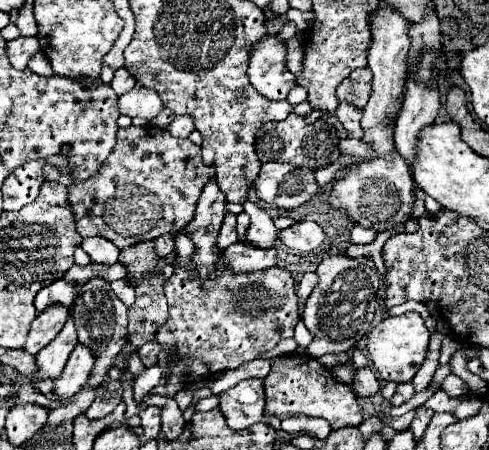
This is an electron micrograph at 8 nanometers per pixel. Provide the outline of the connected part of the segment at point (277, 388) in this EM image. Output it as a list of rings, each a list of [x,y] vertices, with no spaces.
[[[291,353],[276,357],[269,376],[263,380],[265,388],[265,414],[285,420],[289,416],[315,416],[325,418],[333,430],[345,426],[359,426],[363,422],[363,408],[355,398],[349,384],[339,382],[331,370],[309,370],[307,355]]]

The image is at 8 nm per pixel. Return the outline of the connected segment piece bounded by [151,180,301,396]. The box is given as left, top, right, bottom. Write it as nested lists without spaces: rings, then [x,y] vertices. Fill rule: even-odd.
[[[211,180],[201,192],[195,218],[185,228],[195,246],[193,258],[185,268],[181,268],[175,256],[175,272],[163,284],[163,292],[169,302],[169,320],[155,334],[155,342],[161,344],[157,364],[163,368],[163,374],[151,394],[175,396],[181,386],[193,378],[209,378],[223,370],[235,370],[275,348],[281,338],[291,338],[293,328],[301,320],[295,280],[289,270],[267,268],[253,272],[257,278],[235,278],[237,272],[223,266],[223,256],[217,248],[223,216],[223,192],[217,182]],[[173,348],[173,366],[167,368],[167,358]]]

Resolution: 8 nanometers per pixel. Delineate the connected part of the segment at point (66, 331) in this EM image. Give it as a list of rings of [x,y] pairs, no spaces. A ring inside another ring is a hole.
[[[69,308],[69,318],[67,318],[67,324],[63,326],[63,330],[35,358],[37,366],[39,366],[39,376],[41,378],[59,376],[71,350],[75,348],[75,344],[77,344],[77,328],[75,328],[73,314]]]

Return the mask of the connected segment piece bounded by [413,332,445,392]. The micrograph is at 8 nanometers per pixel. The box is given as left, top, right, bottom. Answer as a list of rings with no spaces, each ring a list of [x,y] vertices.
[[[435,332],[435,334],[431,336],[431,344],[429,344],[429,348],[427,348],[427,358],[425,358],[425,362],[421,364],[417,376],[413,378],[413,384],[415,384],[417,392],[421,392],[421,390],[427,388],[427,384],[431,382],[431,378],[433,378],[437,366],[439,366],[439,354],[441,354],[441,342],[443,342],[443,338],[445,338],[443,332]]]

